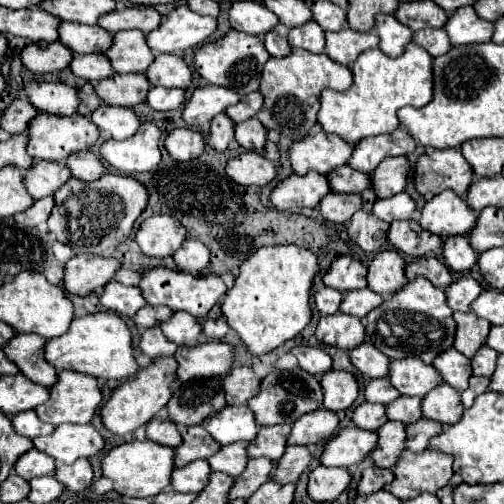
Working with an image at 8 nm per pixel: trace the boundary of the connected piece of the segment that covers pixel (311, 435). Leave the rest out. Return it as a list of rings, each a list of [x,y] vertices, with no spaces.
[[[324,408],[308,412],[292,424],[292,430],[288,434],[288,446],[292,444],[308,446],[308,444],[326,440],[334,434],[336,426],[338,426],[338,416],[334,412]]]

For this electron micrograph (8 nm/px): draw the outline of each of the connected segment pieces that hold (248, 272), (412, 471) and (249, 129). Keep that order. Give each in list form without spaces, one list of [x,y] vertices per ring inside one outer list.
[[[294,244],[258,248],[240,264],[240,274],[220,308],[228,326],[238,332],[250,354],[266,354],[306,328],[310,320],[310,286],[316,272],[316,256]]]
[[[404,450],[394,466],[394,480],[384,490],[398,496],[402,502],[422,492],[436,494],[452,476],[452,458],[444,452],[424,450],[414,454]]]
[[[244,120],[240,124],[234,126],[234,136],[236,142],[244,148],[244,150],[254,150],[254,152],[264,152],[264,142],[266,142],[266,128],[256,120]]]

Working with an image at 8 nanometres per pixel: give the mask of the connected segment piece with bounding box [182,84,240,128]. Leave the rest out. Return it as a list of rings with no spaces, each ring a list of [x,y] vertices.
[[[202,84],[194,90],[194,94],[190,96],[190,100],[184,102],[182,108],[182,120],[188,126],[200,126],[204,122],[210,122],[210,118],[214,118],[216,114],[224,112],[228,106],[236,104],[240,98],[236,92],[222,88],[222,86],[210,86],[210,84]]]

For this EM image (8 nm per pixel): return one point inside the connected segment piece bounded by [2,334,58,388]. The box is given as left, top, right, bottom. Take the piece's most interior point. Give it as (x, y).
(26, 350)

